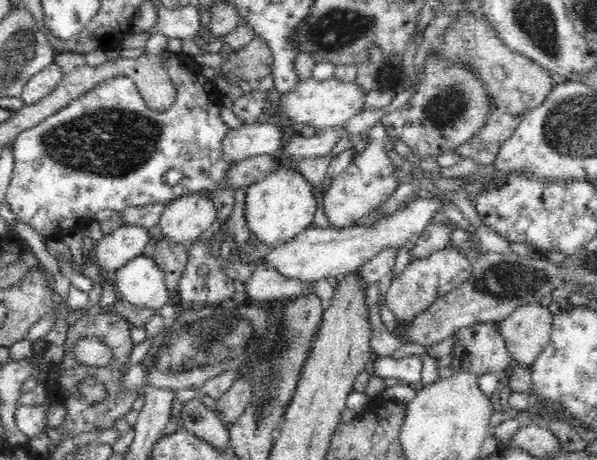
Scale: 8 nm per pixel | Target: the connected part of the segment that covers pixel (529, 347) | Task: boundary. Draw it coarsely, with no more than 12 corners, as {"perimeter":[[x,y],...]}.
{"perimeter":[[539,302],[517,307],[500,326],[523,369],[545,349],[553,315]]}

